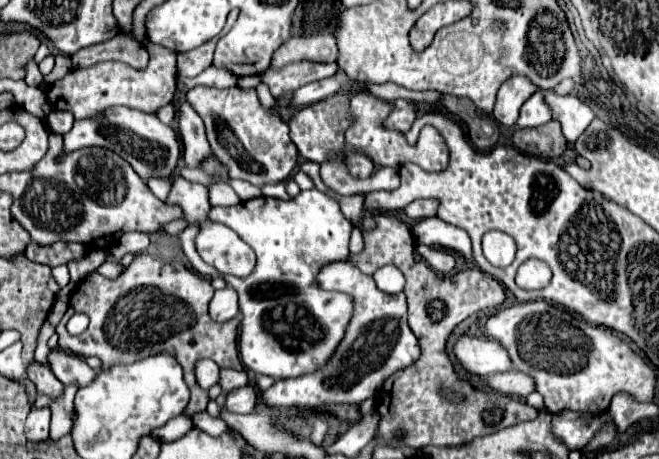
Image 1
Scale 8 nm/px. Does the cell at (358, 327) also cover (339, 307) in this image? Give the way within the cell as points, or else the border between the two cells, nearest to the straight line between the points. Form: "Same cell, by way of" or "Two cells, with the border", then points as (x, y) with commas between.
Two cells, with the border (338, 346), (350, 322), (354, 304), (352, 303), (351, 296), (348, 294), (321, 290), (320, 288)

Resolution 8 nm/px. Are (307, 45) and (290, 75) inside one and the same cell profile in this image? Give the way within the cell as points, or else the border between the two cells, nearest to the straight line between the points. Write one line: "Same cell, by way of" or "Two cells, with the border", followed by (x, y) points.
Two cells, with the border (270, 67), (281, 69), (285, 66), (288, 66), (289, 64), (304, 61), (323, 64), (336, 63)

